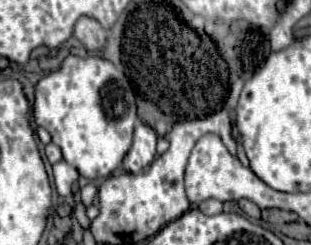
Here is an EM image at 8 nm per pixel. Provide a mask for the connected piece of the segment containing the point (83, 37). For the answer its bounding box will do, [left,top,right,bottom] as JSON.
[74,17,108,53]

